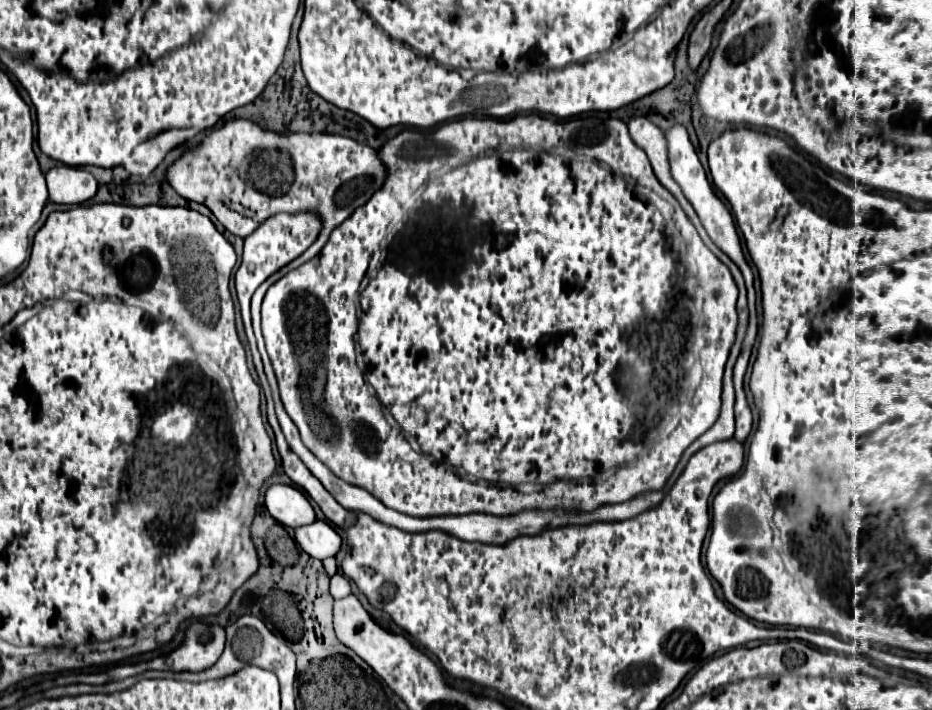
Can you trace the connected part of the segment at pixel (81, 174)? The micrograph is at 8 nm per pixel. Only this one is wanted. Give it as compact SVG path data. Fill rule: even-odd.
M59 165L47 171L49 199L55 203L85 203L97 191L97 181L85 169Z

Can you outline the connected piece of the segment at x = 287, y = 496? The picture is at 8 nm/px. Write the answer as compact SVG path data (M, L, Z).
M273 483L265 491L265 507L281 525L299 527L315 521L315 511L309 499L295 487Z

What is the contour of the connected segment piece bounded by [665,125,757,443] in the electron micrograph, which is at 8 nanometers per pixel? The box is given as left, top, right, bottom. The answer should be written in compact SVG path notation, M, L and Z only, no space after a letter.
M673 125L671 129L665 131L665 139L667 139L667 147L669 147L669 167L671 167L671 175L673 179L679 183L679 187L683 189L685 197L689 199L689 203L693 205L695 213L699 215L705 231L709 233L709 237L713 239L713 243L725 253L729 255L729 259L741 269L743 277L745 277L745 285L747 285L747 297L749 297L749 325L747 325L747 335L743 339L743 347L741 347L741 355L737 357L737 363L735 363L735 369L733 369L733 381L735 381L735 393L737 393L737 401L735 401L735 419L737 419L737 431L735 431L735 437L743 443L745 437L749 435L751 431L751 425L753 425L753 413L751 413L751 407L747 403L747 397L745 397L745 391L743 391L743 377L745 377L745 371L747 371L747 363L749 363L749 357L751 357L751 349L753 349L753 343L755 343L755 337L757 337L757 313L755 313L755 289L753 289L753 271L749 267L749 263L745 261L743 257L743 251L741 251L741 243L739 243L739 235L737 235L737 229L735 229L735 223L733 223L733 217L729 213L729 209L723 205L723 201L713 193L709 181L707 181L707 175L705 175L705 169L703 165L699 163L699 157L695 153L695 147L691 145L689 141L689 135L687 135L687 129L683 125Z

